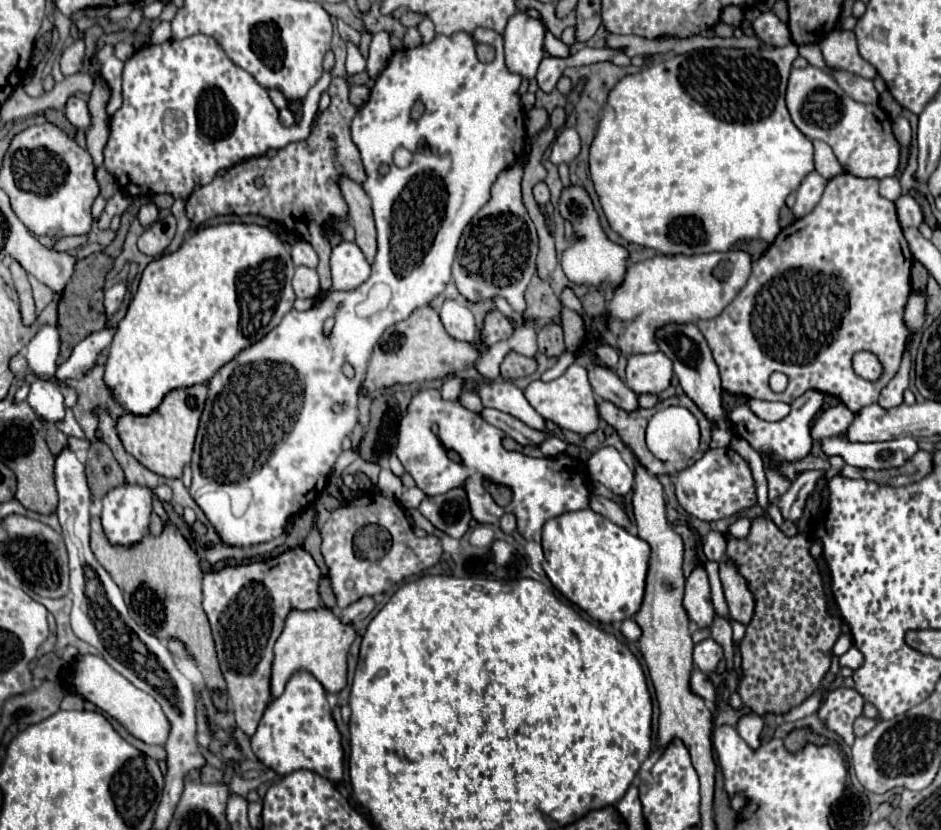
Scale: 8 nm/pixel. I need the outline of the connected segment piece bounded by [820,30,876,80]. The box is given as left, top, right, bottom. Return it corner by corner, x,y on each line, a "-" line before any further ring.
838,30
830,32
820,42
820,50
824,54
826,64
832,68
850,70
868,80
876,78
876,70
872,68
872,64
868,64
858,52
854,32
838,32

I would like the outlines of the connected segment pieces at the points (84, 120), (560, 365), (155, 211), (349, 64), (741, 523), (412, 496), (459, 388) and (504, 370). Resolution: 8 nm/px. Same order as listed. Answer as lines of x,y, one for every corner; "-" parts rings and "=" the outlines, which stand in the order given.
72,96
66,106
66,118
80,130
88,130
92,126
92,116
88,112
88,104
82,98
=
564,352
559,358
557,363
549,370
547,370
541,376
541,380
544,382
552,381
558,377
560,377
567,368
575,362
575,355
571,352
=
146,204
146,206
142,206
140,212
138,212
138,220
140,220
140,224
142,224
144,228
152,226
152,224
158,220
158,216
160,216
160,208
158,208
156,204
=
348,42
348,58
346,58
346,70
348,74
356,74
366,70
366,60
362,58
362,54
358,52
358,46
=
746,516
738,518
738,520
728,528
728,534
734,536
734,538
746,538
748,532
750,532
750,518
746,518
=
408,488
408,490
402,494
400,502
402,502
404,508
418,508
418,504
424,500
424,496
426,496
426,494
424,494
420,488
=
454,374
446,376
446,380
442,384
442,398
444,400
456,400
464,392
464,386
466,386
464,378
458,378
=
510,352
500,366
500,374
506,380
516,380
516,378
530,376
530,374
534,374
534,370
536,370
536,360
534,358
524,358
524,356
514,354
514,352

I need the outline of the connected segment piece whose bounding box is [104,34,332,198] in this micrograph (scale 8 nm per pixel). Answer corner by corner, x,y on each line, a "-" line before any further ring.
196,34
196,36
190,36
190,38
184,38
184,40
168,40
160,46
148,46
140,52
136,52
126,64
124,64
124,74
122,74
122,94
124,94
124,102
122,102
122,108
110,118
110,140
104,148
104,166
108,168
108,172
112,172
116,176
118,182
130,182
134,186
140,188
142,194
162,194
162,192
168,192
172,194
174,198
188,198
190,192
194,190
194,186
202,186
202,184
208,184
212,182
212,178
220,172
220,170
228,170
232,168
234,164
246,160
246,158
254,158
254,156
264,156
266,152
270,150
278,150
278,148
284,148
288,146
290,142
298,142
298,140
306,140
310,136
310,130
312,130
312,120
314,120
314,114
318,110
318,102
320,102
320,94
330,86
330,72
324,72
322,78
316,82
314,88
310,88
308,91
301,110
303,111
303,117
298,122
298,128
284,128
278,120
278,110
276,106
272,104
270,96
268,96
268,90
262,88
248,72
244,72
242,68
238,68
236,64
232,64
232,60
224,54
224,50
220,48
220,44
210,38
210,36
204,36
204,34

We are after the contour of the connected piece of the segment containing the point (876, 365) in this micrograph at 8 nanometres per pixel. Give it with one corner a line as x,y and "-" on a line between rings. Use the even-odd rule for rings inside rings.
872,352
856,353
856,356
853,356
852,359
852,365
856,374
862,376
862,378
866,378
866,380
870,380
870,382
880,380
880,376
884,372
882,362

